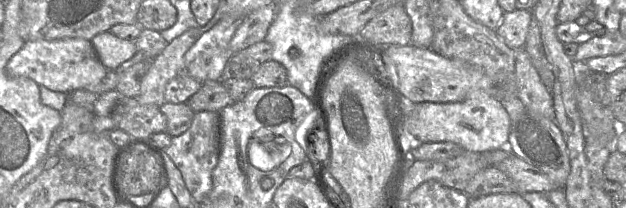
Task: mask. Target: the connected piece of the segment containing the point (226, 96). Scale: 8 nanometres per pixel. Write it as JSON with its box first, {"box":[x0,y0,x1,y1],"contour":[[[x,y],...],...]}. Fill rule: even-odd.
{"box":[187,81,236,112],"contour":[[[206,81],[202,83],[201,88],[187,102],[194,111],[220,112],[227,106],[232,106],[236,101],[226,90],[221,81]]]}

